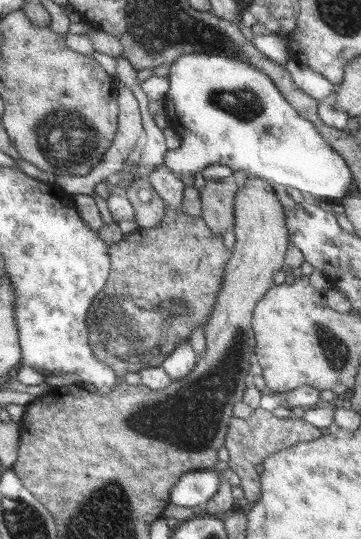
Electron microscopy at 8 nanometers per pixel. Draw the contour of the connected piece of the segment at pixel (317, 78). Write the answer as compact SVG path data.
M292 58L286 61L285 67L291 73L295 83L312 98L317 101L322 99L331 101L334 97L337 85L324 78L322 74L313 71L312 67L298 64Z

